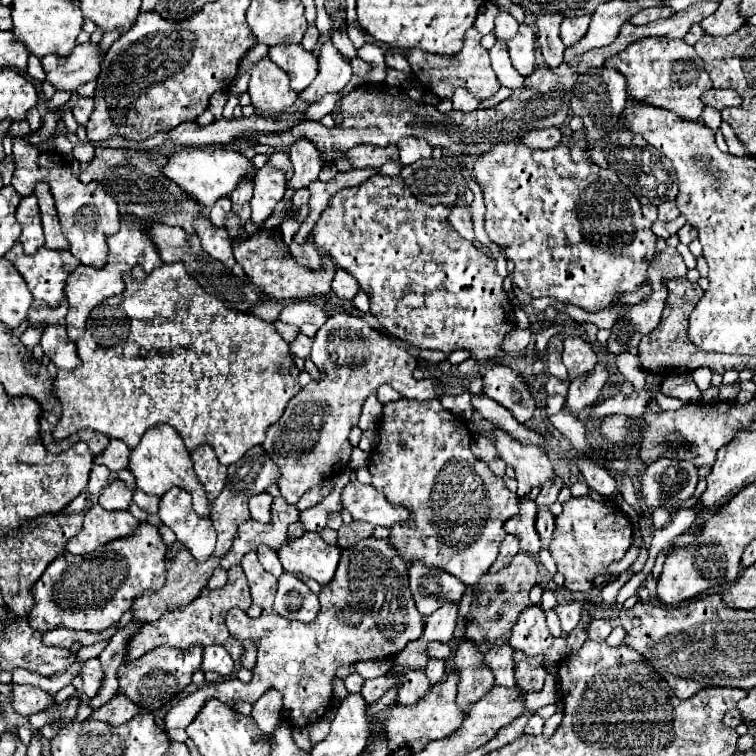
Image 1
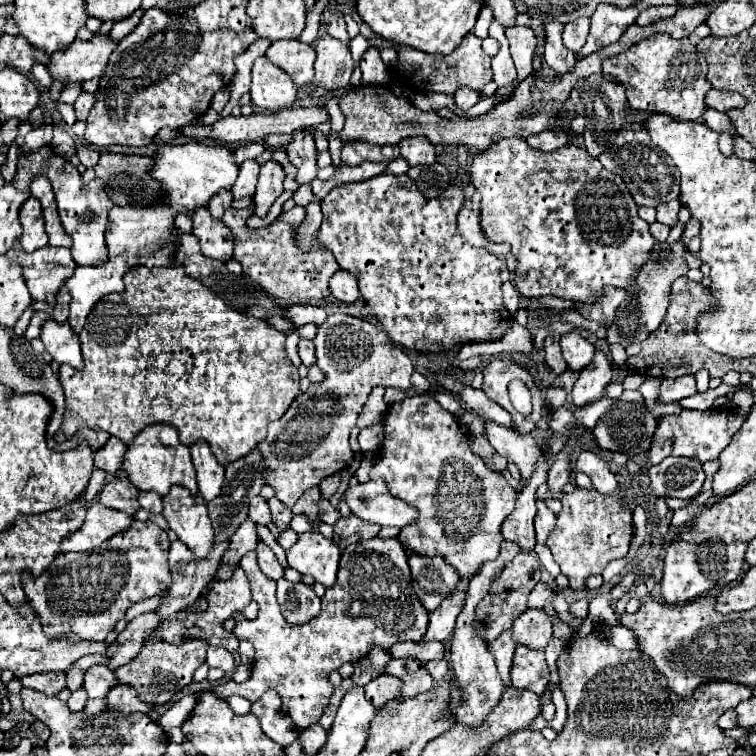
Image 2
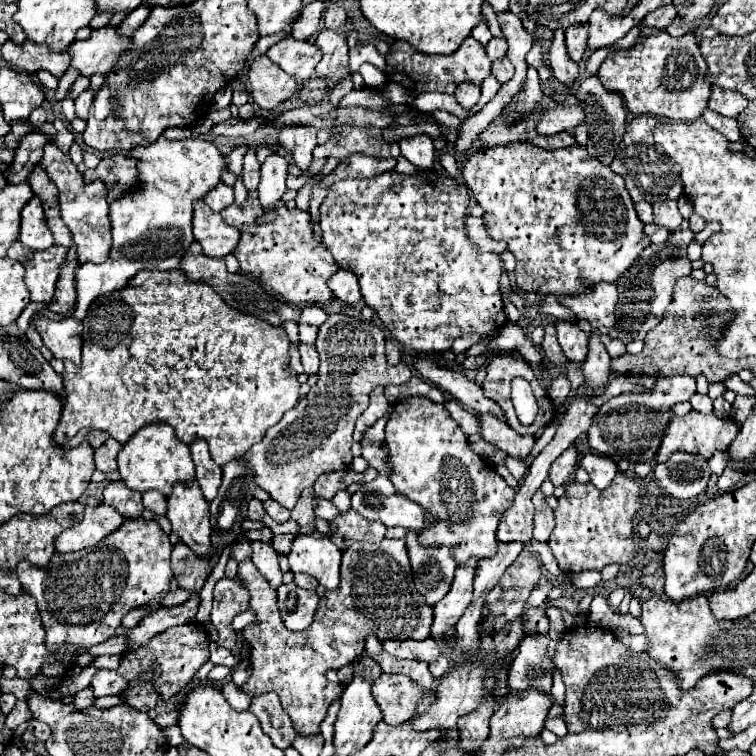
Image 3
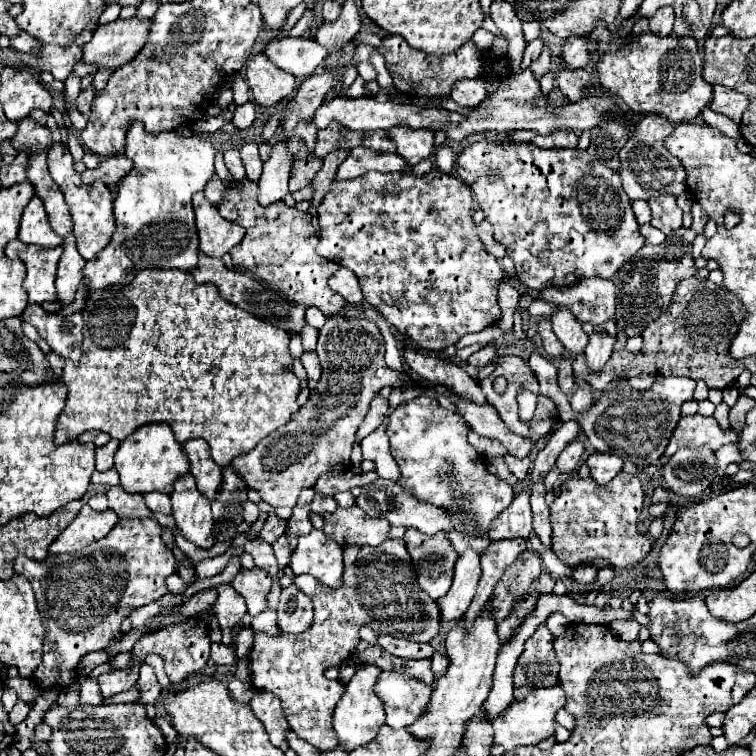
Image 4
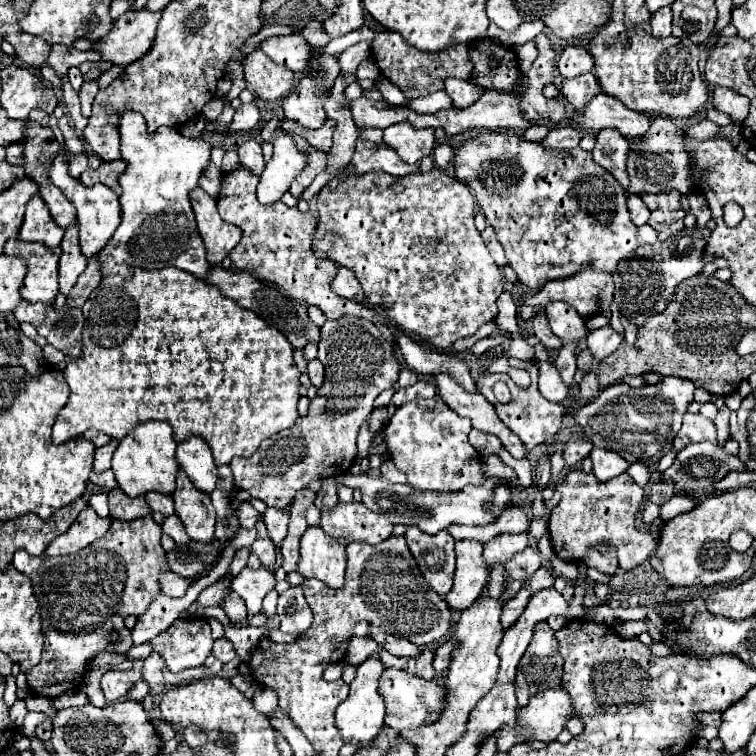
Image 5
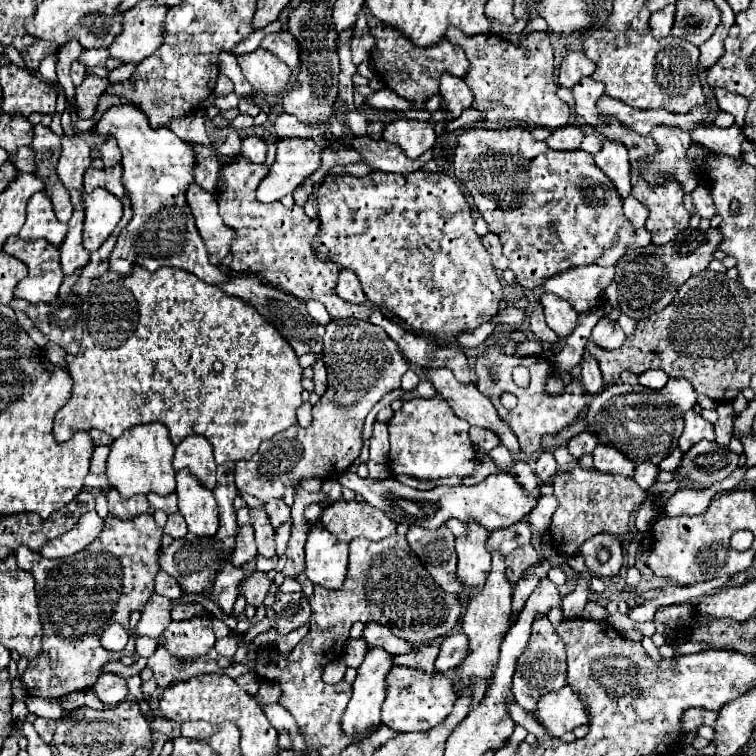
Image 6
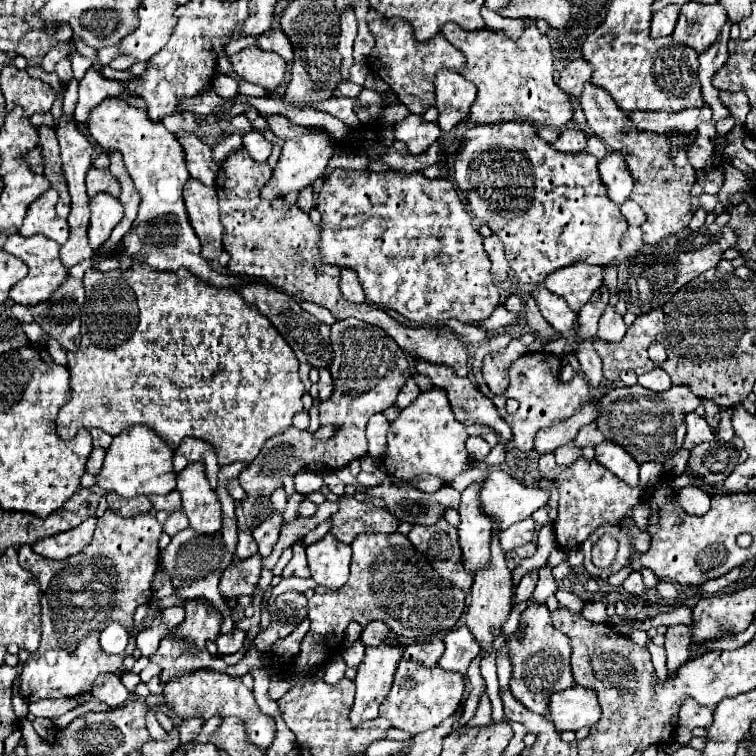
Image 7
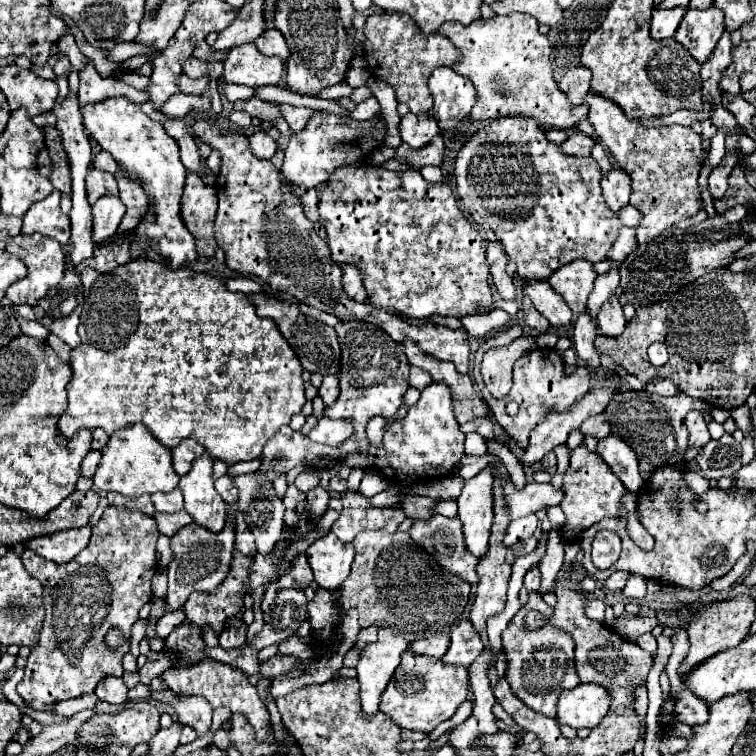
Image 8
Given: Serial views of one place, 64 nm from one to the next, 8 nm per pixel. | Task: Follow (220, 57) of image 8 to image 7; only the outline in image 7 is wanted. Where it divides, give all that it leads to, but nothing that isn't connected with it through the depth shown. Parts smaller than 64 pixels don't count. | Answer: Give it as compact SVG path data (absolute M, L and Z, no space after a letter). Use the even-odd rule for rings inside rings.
M246 37L240 40L234 40L228 46L225 46L223 50L227 56L230 56L248 46L255 45L256 38L257 37Z

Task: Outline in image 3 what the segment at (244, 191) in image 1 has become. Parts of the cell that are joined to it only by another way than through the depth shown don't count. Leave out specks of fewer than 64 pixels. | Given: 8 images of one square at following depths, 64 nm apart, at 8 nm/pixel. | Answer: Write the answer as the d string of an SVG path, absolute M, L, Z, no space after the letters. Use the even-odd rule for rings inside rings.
M248 148L248 152L244 154L244 176L242 176L242 182L244 182L246 190L252 192L252 190L256 190L258 180L260 180L260 162L256 160L256 152L252 148Z

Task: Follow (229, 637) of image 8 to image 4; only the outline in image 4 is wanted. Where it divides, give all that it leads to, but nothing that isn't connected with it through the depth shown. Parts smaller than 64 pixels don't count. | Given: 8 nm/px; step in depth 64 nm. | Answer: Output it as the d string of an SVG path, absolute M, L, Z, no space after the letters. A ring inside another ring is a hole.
M212 642L212 662L214 664L234 664L234 648L232 644L224 644L224 642Z

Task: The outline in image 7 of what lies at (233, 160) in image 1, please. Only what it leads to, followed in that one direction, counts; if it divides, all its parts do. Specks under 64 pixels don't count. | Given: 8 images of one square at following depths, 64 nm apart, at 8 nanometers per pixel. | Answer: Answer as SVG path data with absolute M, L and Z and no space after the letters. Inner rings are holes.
M108 98L92 108L86 124L90 136L106 152L122 154L124 166L142 198L136 224L132 226L132 232L128 232L128 236L124 236L122 240L120 268L128 268L132 260L140 260L156 270L190 268L190 272L196 272L196 276L202 276L202 280L208 280L210 284L216 284L220 288L244 286L246 280L214 272L200 256L200 240L196 232L192 232L186 208L182 206L182 186L186 184L190 174L186 170L184 150L176 136L170 134L162 122L152 122L144 110L134 108L118 98Z

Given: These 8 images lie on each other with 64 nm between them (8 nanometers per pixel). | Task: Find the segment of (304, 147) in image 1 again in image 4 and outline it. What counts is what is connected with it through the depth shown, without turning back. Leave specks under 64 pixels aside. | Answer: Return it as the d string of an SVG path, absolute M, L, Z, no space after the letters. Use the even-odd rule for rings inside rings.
M318 68L314 74L302 80L284 112L284 136L304 138L306 146L314 150L318 126L312 122L318 106L324 102L326 92L334 86L334 72Z

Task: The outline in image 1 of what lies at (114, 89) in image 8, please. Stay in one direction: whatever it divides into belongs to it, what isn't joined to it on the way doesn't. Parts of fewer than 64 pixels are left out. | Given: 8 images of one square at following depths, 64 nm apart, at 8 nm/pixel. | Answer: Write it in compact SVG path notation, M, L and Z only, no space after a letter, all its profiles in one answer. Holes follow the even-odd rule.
M78 96L80 100L76 100L74 108L72 108L72 114L76 118L78 124L86 124L88 122L88 116L92 114L92 108L94 108L94 100L92 98L84 98L84 96Z

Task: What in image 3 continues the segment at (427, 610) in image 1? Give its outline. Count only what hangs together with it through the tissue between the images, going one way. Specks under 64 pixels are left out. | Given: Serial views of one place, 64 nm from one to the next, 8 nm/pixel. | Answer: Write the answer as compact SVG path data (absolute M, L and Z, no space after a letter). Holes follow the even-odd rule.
M412 530L406 534L406 548L414 570L416 588L428 600L428 604L434 606L448 594L452 586L456 560L444 546L440 548L422 546L418 542L418 534Z

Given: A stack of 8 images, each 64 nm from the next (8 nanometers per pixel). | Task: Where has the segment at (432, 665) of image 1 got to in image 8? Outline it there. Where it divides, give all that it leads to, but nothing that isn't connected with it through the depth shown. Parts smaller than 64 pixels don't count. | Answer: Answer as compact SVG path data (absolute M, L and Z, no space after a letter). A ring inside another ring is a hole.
M466 618L456 628L452 628L450 648L442 660L448 664L458 664L468 668L472 660L476 660L482 654L482 650L484 644L480 640L480 634L472 628L472 622Z

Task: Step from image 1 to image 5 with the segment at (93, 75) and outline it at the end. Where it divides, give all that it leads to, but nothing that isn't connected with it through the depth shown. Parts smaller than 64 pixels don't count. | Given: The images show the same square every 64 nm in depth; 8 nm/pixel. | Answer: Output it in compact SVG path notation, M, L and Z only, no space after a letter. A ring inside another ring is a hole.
M146 8L130 10L130 12L122 14L116 20L116 28L112 28L112 32L108 32L108 36L102 38L92 48L102 54L102 60L110 60L112 64L118 64L118 66L128 66L134 60L140 60L148 52L148 48L152 48L152 42L156 38L156 28L158 28L160 16L162 16L160 10L158 12L150 12Z

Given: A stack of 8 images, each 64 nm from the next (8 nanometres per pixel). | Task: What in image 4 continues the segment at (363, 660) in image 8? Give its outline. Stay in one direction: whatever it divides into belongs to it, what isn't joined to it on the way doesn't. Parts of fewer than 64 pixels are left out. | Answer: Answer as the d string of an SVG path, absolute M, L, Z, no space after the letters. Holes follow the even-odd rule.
M362 664L362 666L358 666L354 678L346 684L344 696L336 704L336 710L334 710L334 730L338 734L340 746L346 748L346 752L352 752L354 748L364 746L370 740L374 740L378 728L386 720L386 716L384 716L384 704L382 704L382 700L374 692L374 684L376 684L380 672L382 670L378 666L374 666L374 664Z

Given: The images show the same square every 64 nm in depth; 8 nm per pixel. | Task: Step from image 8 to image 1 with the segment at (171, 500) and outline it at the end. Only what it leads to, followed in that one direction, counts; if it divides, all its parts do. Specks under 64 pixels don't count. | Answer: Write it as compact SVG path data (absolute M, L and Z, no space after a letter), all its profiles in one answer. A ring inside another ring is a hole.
M136 490L134 492L134 502L148 514L156 514L158 512L158 502L160 502L160 496L150 496L150 494L144 494L142 490Z

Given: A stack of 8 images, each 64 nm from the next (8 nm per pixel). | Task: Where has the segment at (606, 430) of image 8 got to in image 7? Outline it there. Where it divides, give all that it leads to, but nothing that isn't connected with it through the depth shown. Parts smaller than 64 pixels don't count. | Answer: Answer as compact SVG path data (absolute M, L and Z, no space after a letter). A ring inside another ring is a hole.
M590 422L590 424L582 426L580 432L578 432L578 436L576 436L576 444L580 448L584 448L588 442L596 446L596 442L602 442L602 440L604 440L604 432L600 432L598 422Z

